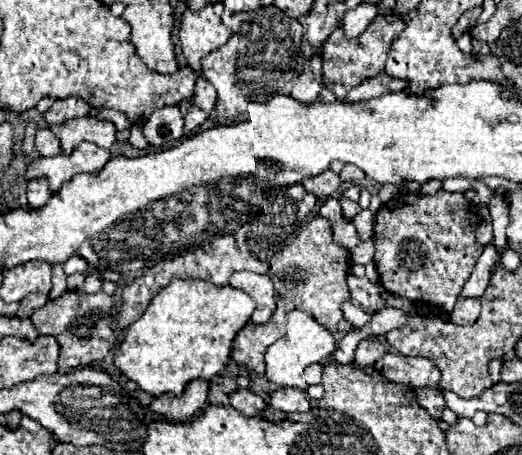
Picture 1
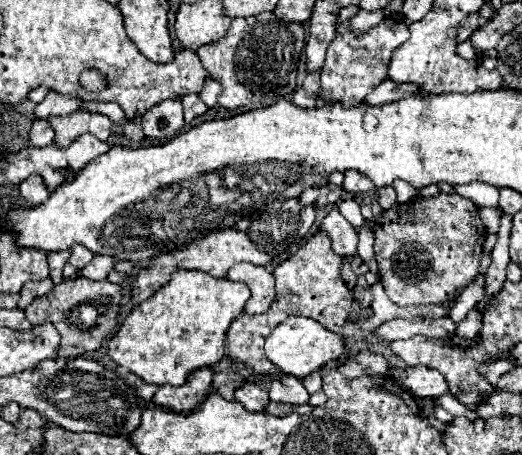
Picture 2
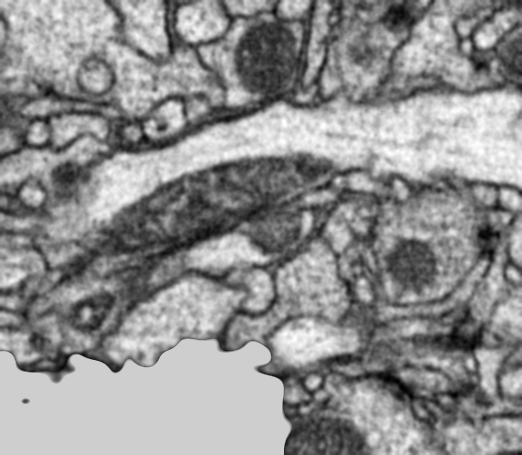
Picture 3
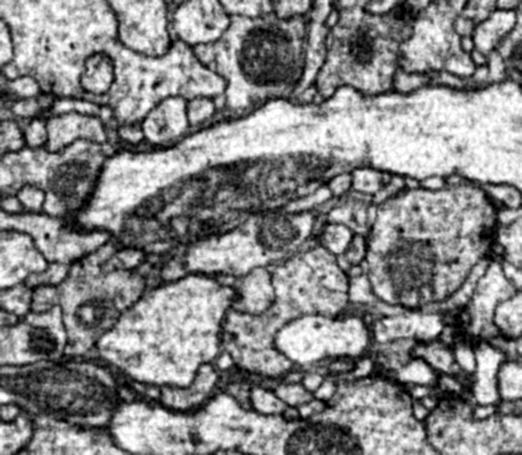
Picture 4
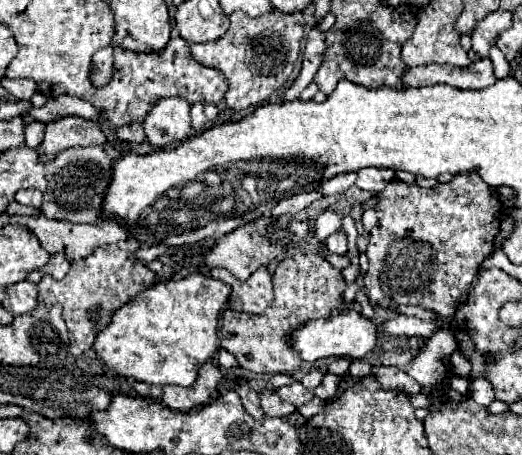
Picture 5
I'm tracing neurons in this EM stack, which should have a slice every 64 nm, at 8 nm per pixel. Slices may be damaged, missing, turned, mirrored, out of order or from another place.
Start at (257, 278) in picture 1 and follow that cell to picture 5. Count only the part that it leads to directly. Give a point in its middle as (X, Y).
(254, 296)

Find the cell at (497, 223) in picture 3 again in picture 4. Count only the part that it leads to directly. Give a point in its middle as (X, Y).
(505, 216)

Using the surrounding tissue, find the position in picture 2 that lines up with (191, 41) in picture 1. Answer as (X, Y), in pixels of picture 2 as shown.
(189, 32)

